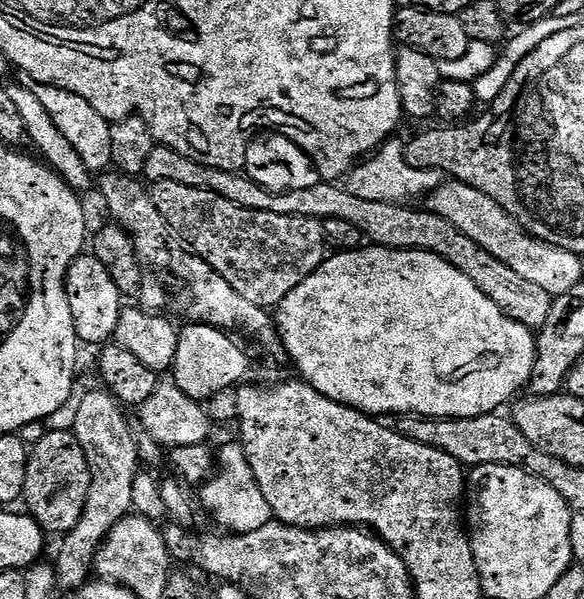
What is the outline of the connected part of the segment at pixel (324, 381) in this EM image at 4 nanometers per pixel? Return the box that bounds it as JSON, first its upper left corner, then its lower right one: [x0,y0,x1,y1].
[276,244,536,418]

